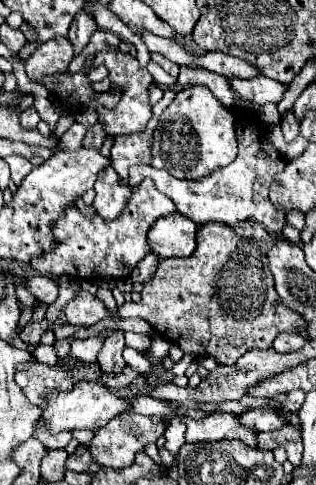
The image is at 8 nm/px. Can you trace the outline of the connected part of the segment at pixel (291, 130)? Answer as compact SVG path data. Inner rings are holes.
M288 111L288 115L280 121L280 127L282 127L282 133L284 133L286 143L292 143L292 141L298 137L298 133L300 133L300 123L296 121L296 117L292 117L290 111Z

